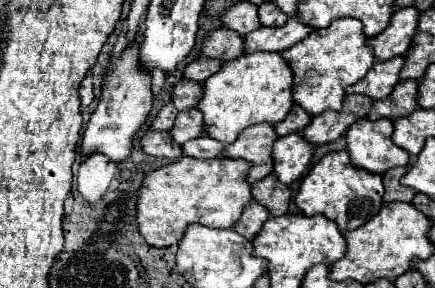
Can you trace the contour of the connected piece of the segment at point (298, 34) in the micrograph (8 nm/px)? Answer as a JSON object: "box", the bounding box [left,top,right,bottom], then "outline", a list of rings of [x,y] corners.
{"box":[245,17,313,53],"outline":[[[289,17],[283,27],[259,27],[245,35],[245,53],[257,51],[285,51],[305,39],[313,29],[303,25],[297,17]]]}

